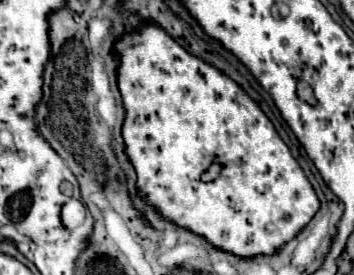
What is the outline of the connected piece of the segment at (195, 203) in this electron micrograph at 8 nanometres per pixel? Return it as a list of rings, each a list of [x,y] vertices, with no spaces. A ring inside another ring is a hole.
[[[149,24],[139,28],[133,34],[125,34],[121,38],[121,96],[123,96],[123,104],[127,110],[127,118],[123,124],[123,138],[127,144],[127,156],[131,160],[131,164],[137,170],[137,188],[143,190],[143,196],[147,198],[149,204],[153,204],[167,220],[193,230],[195,234],[201,234],[203,238],[207,238],[213,246],[219,246],[227,252],[233,252],[237,256],[255,256],[255,254],[273,254],[281,244],[285,244],[287,240],[291,240],[293,236],[299,234],[299,230],[315,216],[315,212],[319,210],[319,200],[307,180],[307,176],[303,174],[303,170],[299,168],[297,160],[291,156],[287,144],[279,138],[279,134],[275,132],[273,124],[269,122],[269,118],[261,112],[261,108],[225,74],[221,74],[217,68],[213,68],[211,64],[195,58],[193,54],[189,54],[187,50],[183,50],[163,28],[159,28],[157,24]],[[217,162],[221,166],[221,174],[219,178],[211,180],[211,182],[203,182],[201,174],[209,170],[209,166]]]

